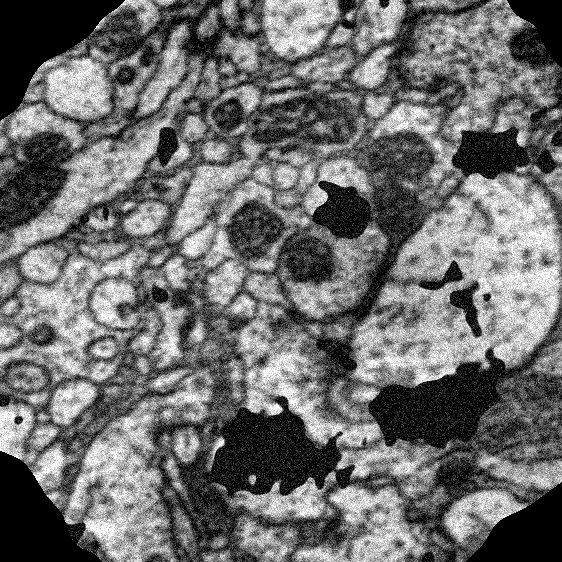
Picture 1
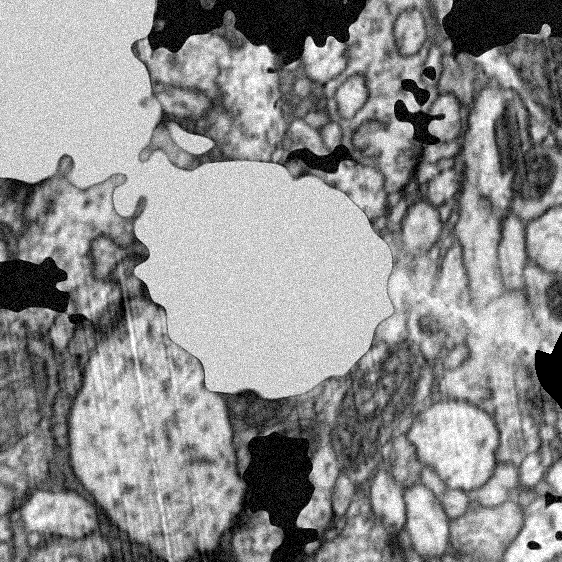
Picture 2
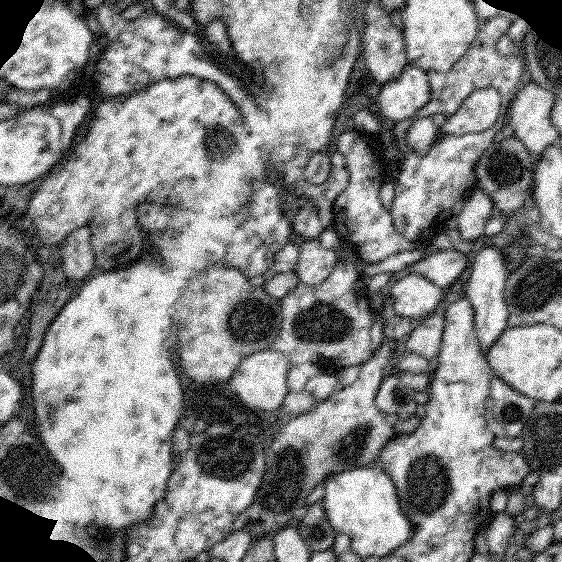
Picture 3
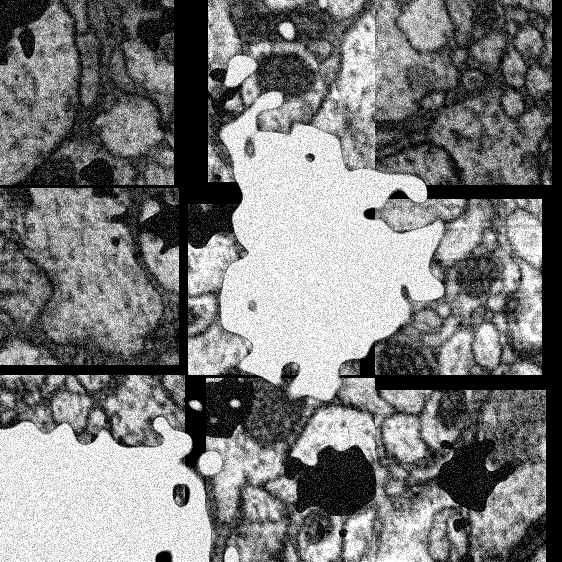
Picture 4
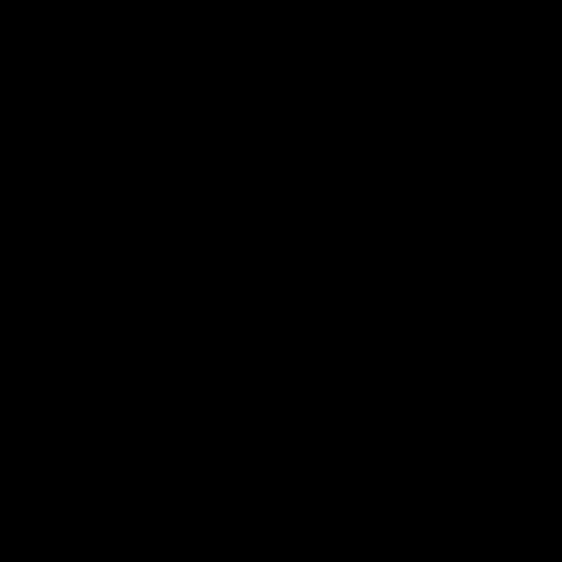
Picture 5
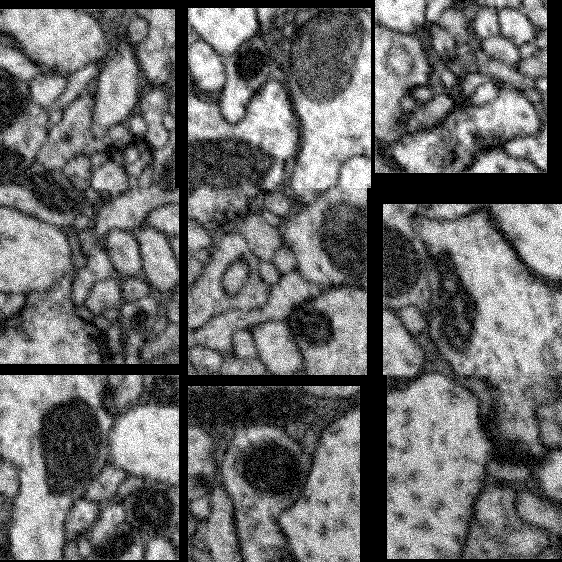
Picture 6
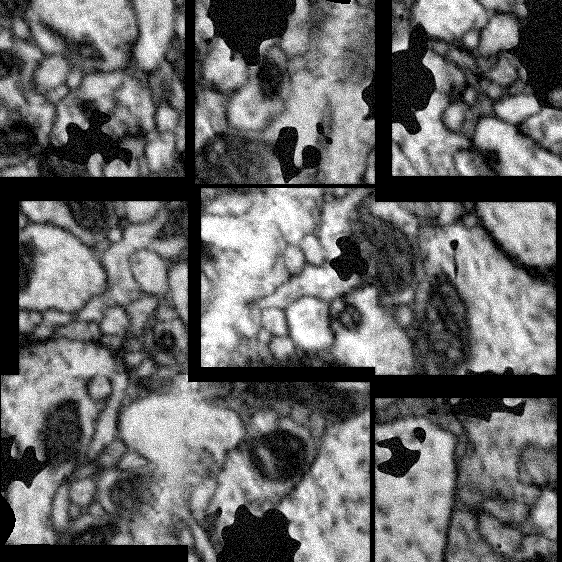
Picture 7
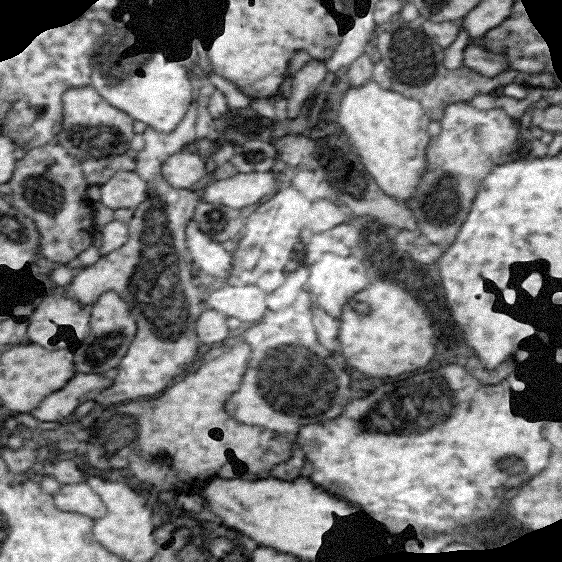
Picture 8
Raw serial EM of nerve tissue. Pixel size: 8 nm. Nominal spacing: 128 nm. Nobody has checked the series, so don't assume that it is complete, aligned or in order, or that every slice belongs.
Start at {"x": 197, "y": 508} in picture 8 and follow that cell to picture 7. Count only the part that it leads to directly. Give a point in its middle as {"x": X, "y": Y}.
{"x": 505, "y": 75}

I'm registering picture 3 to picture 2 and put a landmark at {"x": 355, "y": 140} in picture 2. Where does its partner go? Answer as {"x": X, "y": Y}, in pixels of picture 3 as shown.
{"x": 392, "y": 183}

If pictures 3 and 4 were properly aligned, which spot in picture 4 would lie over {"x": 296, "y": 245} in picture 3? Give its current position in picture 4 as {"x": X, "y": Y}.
{"x": 91, "y": 403}

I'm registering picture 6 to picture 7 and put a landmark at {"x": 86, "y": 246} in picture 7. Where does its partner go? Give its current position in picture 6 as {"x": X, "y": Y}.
{"x": 59, "y": 227}

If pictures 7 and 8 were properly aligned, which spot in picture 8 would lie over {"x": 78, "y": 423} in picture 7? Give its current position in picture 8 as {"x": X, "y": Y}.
{"x": 324, "y": 35}

